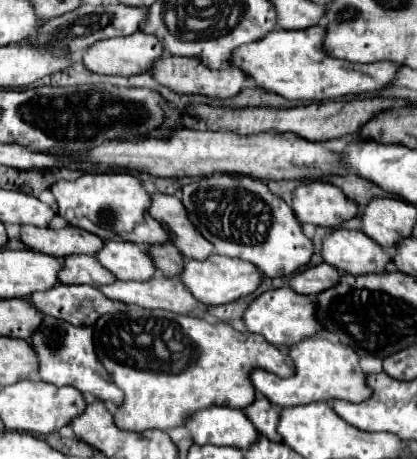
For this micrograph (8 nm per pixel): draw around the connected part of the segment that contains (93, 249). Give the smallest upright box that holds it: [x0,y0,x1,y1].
[22,225,104,261]

